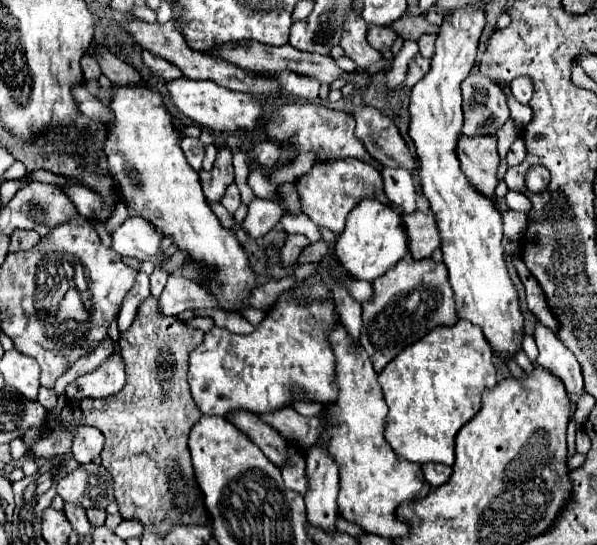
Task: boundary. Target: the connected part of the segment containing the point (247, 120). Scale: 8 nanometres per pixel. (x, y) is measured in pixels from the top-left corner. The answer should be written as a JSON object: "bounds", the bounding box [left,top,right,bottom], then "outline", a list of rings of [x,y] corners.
{"bounds":[165,77,263,133],"outline":[[[179,77],[173,81],[165,81],[165,87],[169,91],[169,97],[173,105],[195,125],[201,125],[209,131],[223,131],[223,133],[235,133],[237,129],[253,131],[255,123],[261,119],[263,109],[261,105],[247,93],[223,89],[221,85],[215,85],[213,81],[191,81],[187,77]]]}

